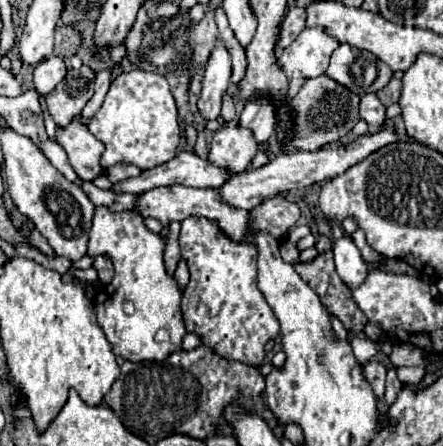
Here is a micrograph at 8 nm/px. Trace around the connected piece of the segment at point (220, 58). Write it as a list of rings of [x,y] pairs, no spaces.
[[[216,45],[204,69],[202,93],[198,97],[198,113],[206,121],[216,119],[220,115],[220,105],[222,105],[222,97],[228,91],[230,75],[232,75],[230,53],[224,45]]]

